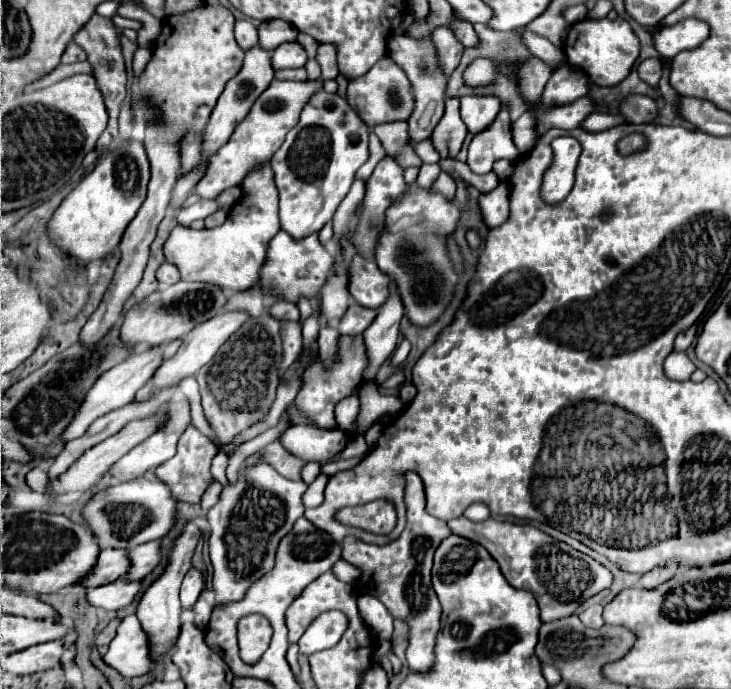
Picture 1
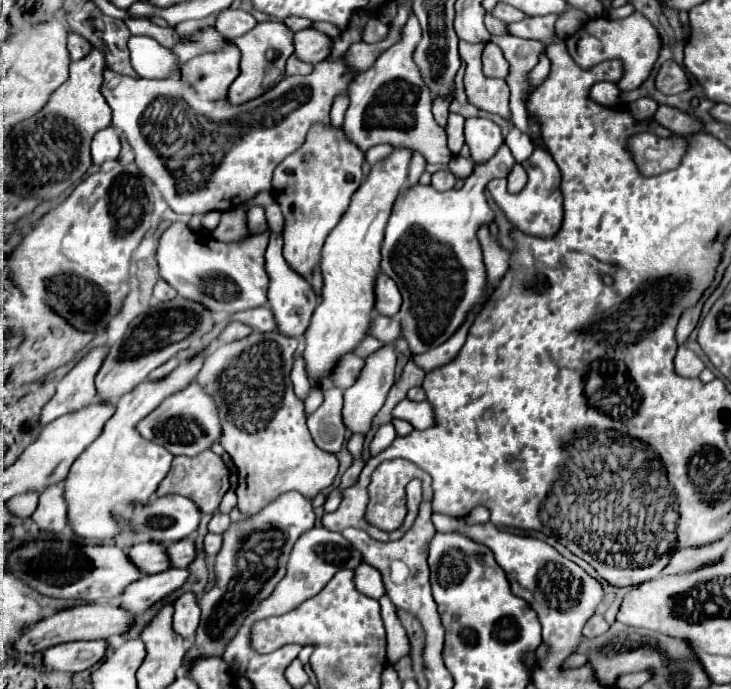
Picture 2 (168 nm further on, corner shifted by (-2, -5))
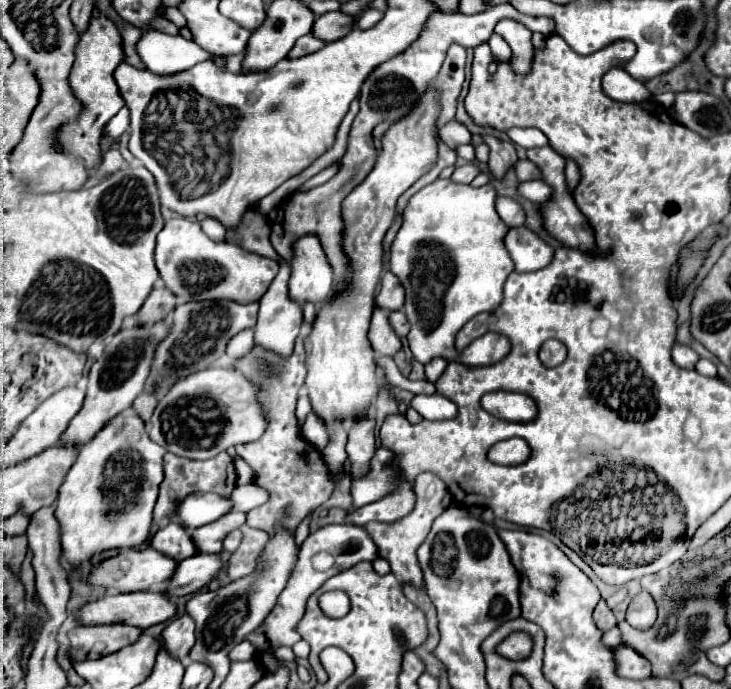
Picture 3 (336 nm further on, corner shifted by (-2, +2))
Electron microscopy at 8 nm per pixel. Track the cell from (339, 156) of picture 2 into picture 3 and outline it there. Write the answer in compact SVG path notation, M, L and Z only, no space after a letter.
M305 235L295 243L295 257L291 261L289 277L289 299L305 305L321 305L331 293L333 273L323 255L321 243L313 235Z

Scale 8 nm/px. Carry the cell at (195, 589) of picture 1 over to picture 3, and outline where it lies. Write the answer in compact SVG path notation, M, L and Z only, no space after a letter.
M189 615L173 619L171 625L167 625L167 629L161 633L161 637L165 651L169 651L175 659L185 661L195 643L195 623Z

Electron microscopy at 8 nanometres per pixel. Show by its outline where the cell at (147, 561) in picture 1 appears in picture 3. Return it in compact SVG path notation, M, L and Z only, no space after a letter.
M241 511L227 513L223 519L217 519L215 525L203 525L193 531L193 541L199 549L199 553L221 553L223 551L223 539L245 525L247 515Z

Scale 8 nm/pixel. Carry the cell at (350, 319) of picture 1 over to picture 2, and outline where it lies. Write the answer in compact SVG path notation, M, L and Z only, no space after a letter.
M375 314L371 320L371 328L367 332L369 336L377 338L379 342L387 344L387 342L395 342L397 336L401 334L399 330L399 320L397 318L387 318L387 316L379 316Z

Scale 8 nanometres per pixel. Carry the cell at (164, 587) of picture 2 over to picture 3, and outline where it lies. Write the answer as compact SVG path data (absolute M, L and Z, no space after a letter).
M199 553L191 559L185 559L177 567L173 579L169 581L171 585L169 585L167 593L171 595L171 599L177 599L177 597L189 595L189 593L197 593L199 589L207 587L209 581L213 581L217 577L221 567L223 567L223 561L217 553L215 555Z

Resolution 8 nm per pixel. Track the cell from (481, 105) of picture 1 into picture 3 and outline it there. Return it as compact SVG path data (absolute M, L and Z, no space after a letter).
M485 137L485 143L491 147L491 159L489 159L489 171L495 179L503 181L505 175L515 167L519 161L515 145L495 139L495 137Z

